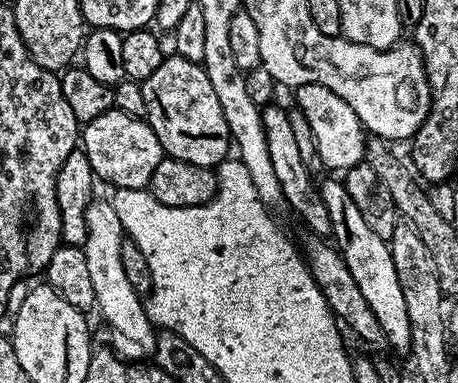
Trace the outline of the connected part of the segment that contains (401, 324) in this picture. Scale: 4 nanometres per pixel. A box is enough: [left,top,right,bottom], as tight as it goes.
[319,179,412,357]

